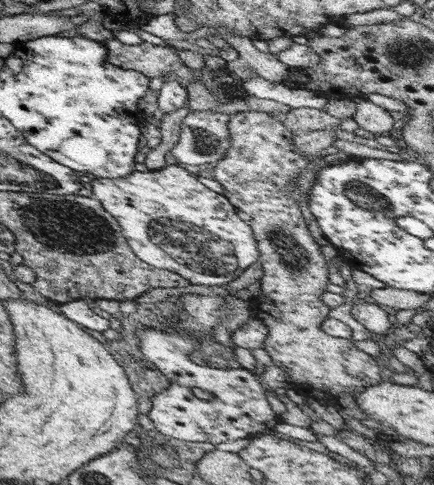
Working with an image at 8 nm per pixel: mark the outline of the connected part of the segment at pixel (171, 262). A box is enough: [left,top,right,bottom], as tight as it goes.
[90,164,257,287]

